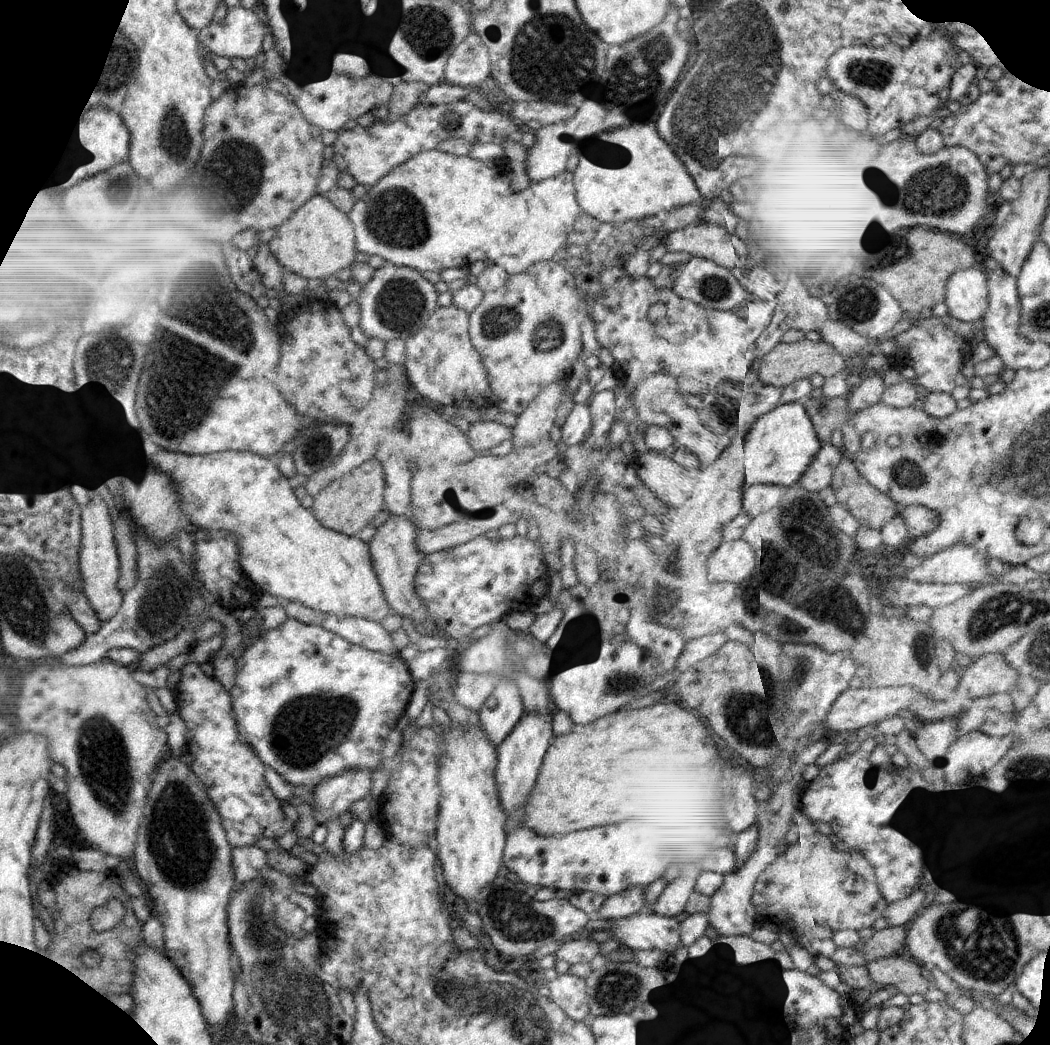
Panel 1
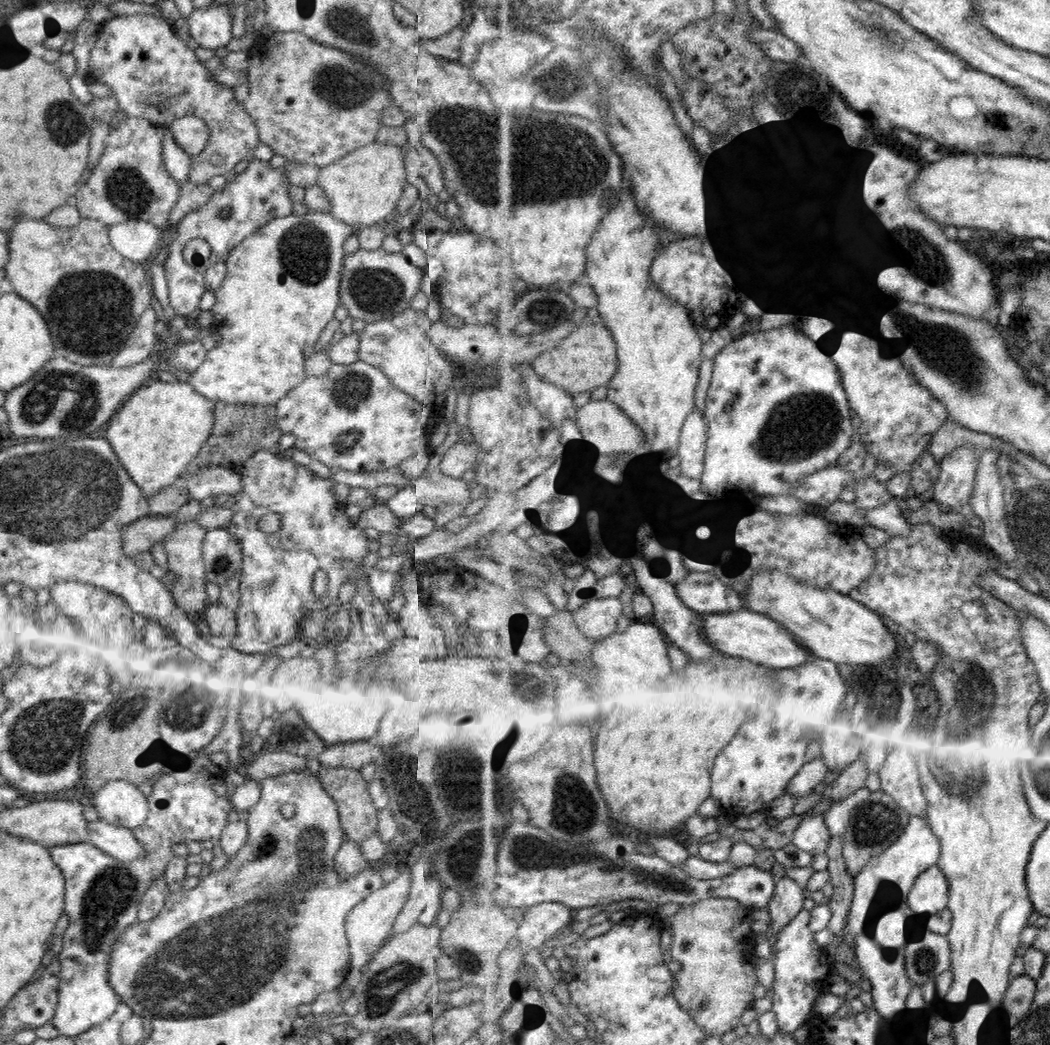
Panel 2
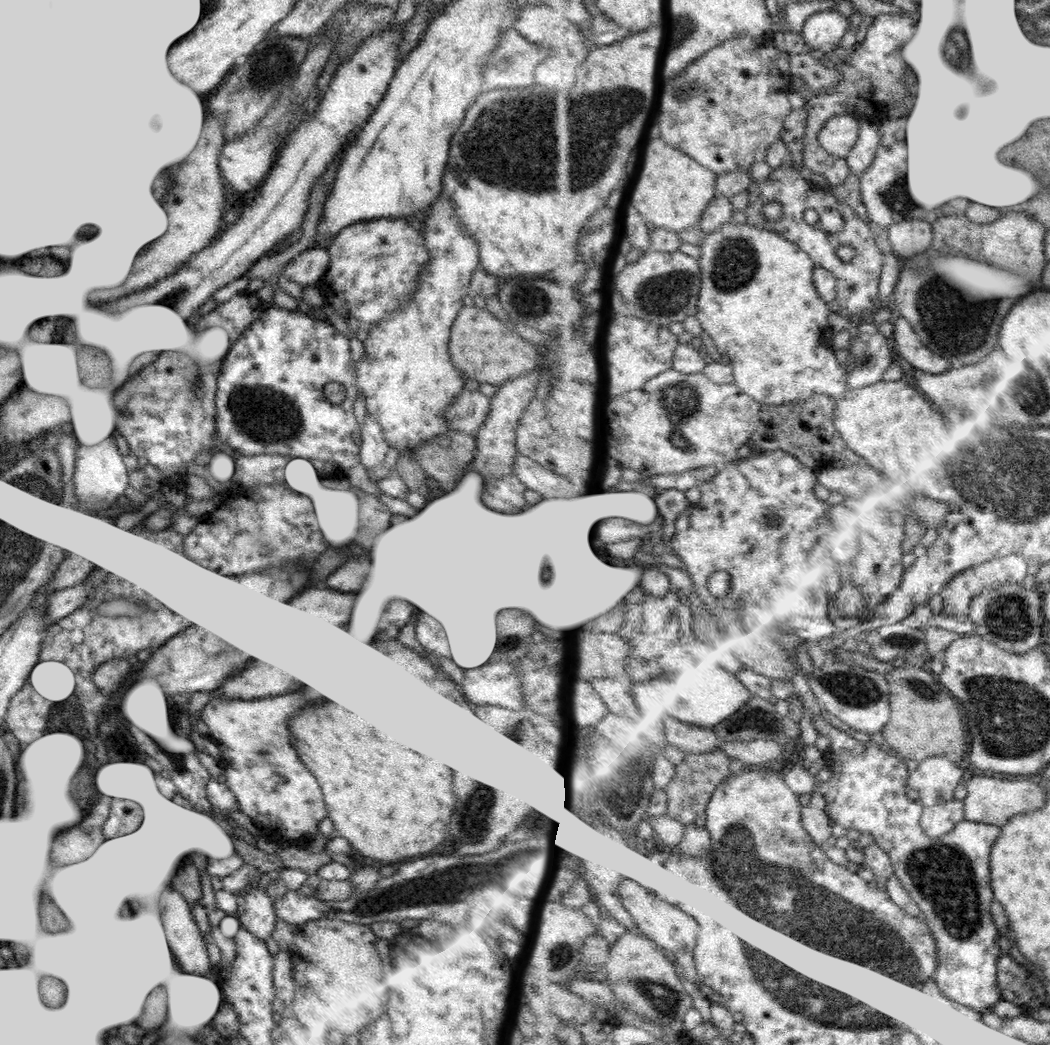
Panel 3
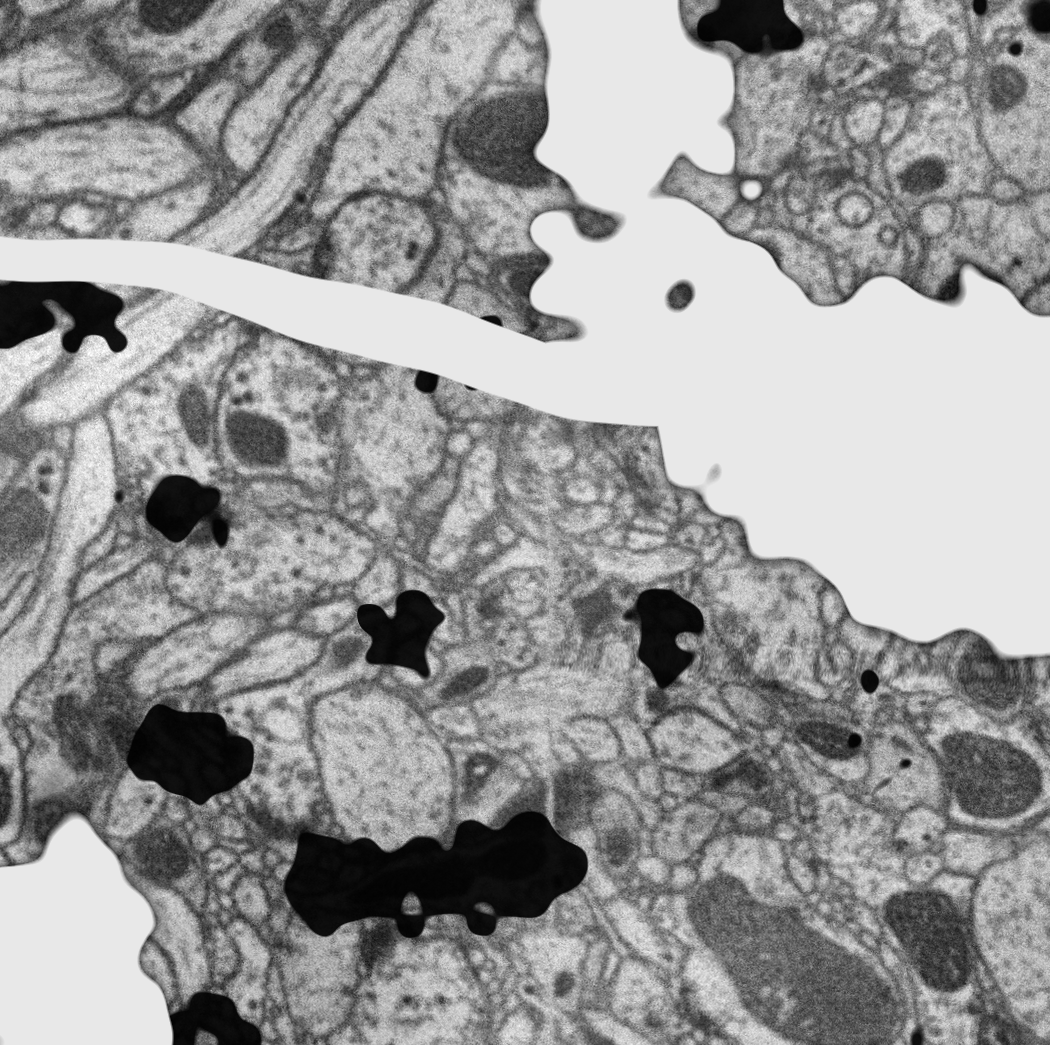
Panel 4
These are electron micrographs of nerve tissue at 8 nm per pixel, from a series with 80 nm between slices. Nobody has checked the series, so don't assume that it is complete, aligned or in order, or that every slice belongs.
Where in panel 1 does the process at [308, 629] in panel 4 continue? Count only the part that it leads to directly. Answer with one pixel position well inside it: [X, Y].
[503, 710]

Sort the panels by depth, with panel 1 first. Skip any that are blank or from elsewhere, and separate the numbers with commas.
1, 2, 3, 4

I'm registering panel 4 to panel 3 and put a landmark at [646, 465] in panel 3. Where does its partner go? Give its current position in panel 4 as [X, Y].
[668, 502]

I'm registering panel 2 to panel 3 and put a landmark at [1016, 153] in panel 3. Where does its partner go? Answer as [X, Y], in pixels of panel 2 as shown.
[23, 153]

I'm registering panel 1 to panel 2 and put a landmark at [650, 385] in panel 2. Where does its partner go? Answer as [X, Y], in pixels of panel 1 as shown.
[340, 575]

